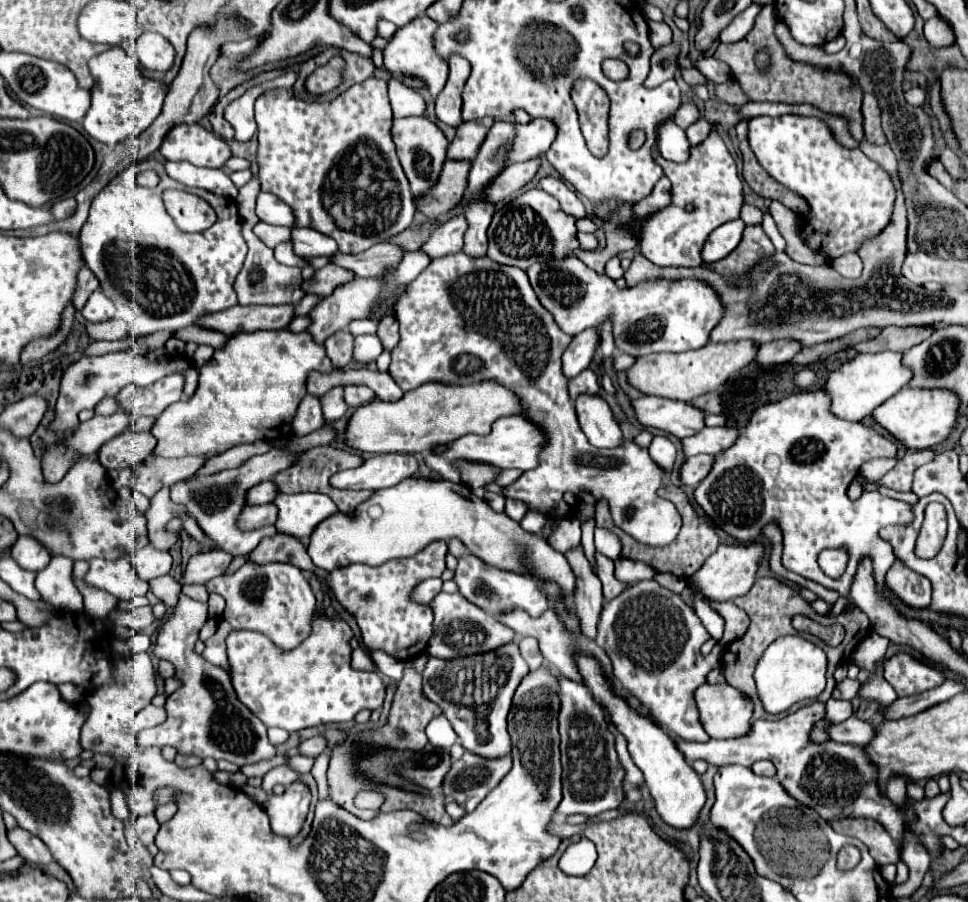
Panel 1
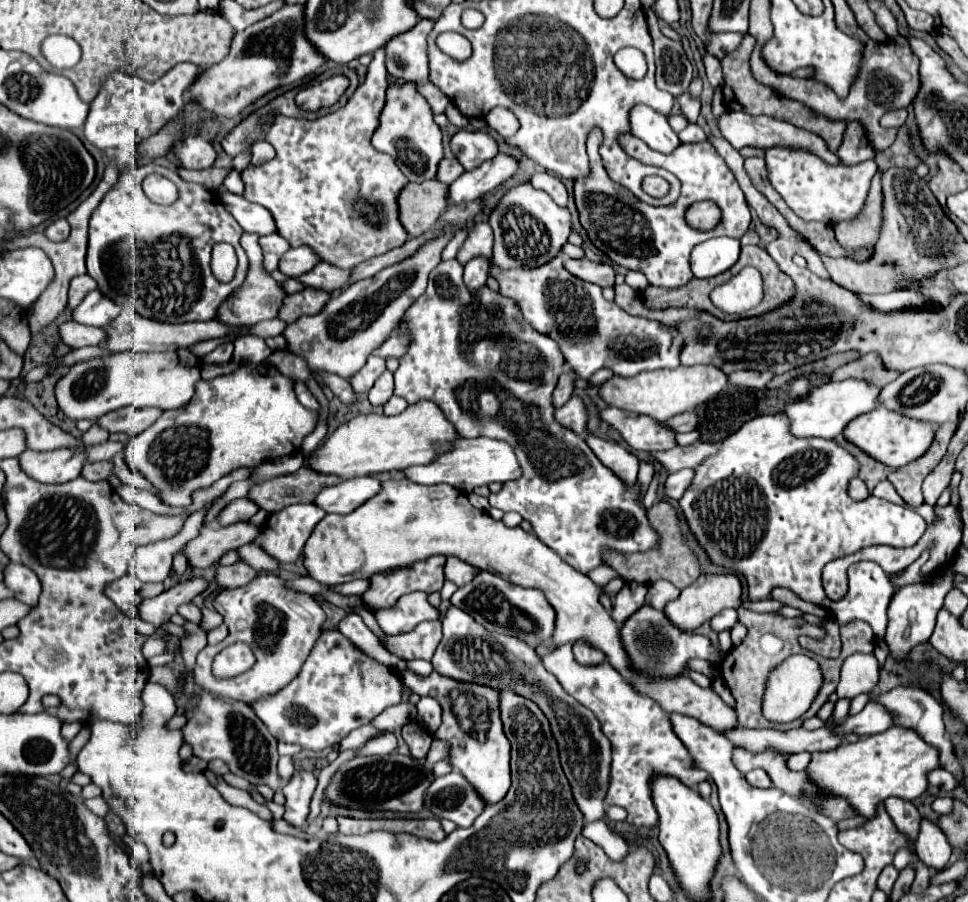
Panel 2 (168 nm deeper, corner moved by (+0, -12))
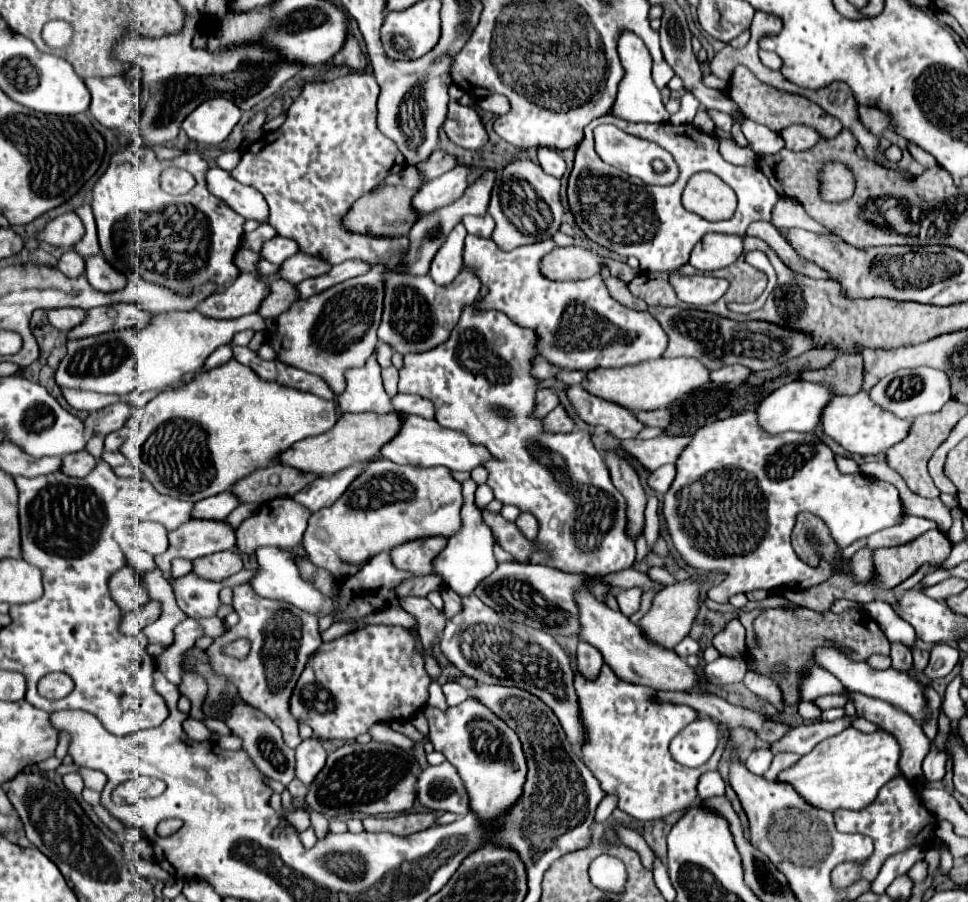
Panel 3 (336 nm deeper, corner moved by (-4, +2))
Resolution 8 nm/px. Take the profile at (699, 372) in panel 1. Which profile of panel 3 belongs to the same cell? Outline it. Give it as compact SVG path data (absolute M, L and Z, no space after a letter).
M660 357L654 361L628 365L628 367L614 367L614 369L592 369L588 371L588 377L582 381L582 387L588 389L588 393L604 397L608 401L614 401L630 411L646 411L646 409L662 409L670 407L676 399L680 399L686 393L696 391L698 387L706 385L710 381L710 369L702 365L694 357Z

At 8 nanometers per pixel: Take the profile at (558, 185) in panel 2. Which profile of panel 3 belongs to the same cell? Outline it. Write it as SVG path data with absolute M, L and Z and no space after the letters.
M538 147L538 163L548 175L558 177L558 179L562 179L564 171L566 171L566 163L560 157L560 153L554 149L548 149L548 147Z

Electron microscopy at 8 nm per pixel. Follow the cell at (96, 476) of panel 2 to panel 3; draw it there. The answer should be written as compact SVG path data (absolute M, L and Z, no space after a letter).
M78 451L64 457L64 465L60 471L66 471L66 475L72 477L86 477L86 473L90 473L96 467L96 463L98 459L94 455L90 455L88 451Z

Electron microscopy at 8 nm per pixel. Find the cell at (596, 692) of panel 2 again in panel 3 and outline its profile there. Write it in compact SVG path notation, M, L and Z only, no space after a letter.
M606 663L602 665L602 671L596 679L588 679L580 671L576 671L574 687L576 687L576 693L578 693L578 701L582 705L582 719L588 727L588 741L586 741L586 745L582 745L582 761L594 773L594 777L600 781L602 791L618 797L618 807L622 811L626 811L628 815L632 815L640 821L658 821L658 819L664 819L670 813L676 813L680 809L690 807L690 803L696 801L696 797L698 797L696 795L698 775L716 770L725 750L730 735L730 729L726 725L718 723L718 727L724 735L720 738L720 745L711 758L698 769L688 769L684 765L678 765L672 759L668 747L670 747L670 741L688 723L692 723L698 717L696 711L692 711L686 705L674 705L674 703L660 701L656 689L622 681L620 677L614 675L610 665L606 665Z

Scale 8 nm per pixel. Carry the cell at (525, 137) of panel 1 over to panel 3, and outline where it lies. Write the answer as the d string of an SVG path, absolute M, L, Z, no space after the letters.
M456 165L452 171L444 173L442 177L436 177L436 179L424 183L420 193L412 199L414 207L420 213L430 213L438 207L458 201L464 195L466 187L470 185L468 183L470 169L472 169L470 165Z

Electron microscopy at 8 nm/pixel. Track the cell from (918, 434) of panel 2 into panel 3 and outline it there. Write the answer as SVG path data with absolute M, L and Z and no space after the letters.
M860 391L856 395L834 397L834 401L830 401L830 405L826 407L826 413L822 413L824 433L838 441L846 451L858 455L878 455L888 451L892 445L908 437L910 427L912 427L910 419L900 419L894 413L882 409L870 399L866 391Z

